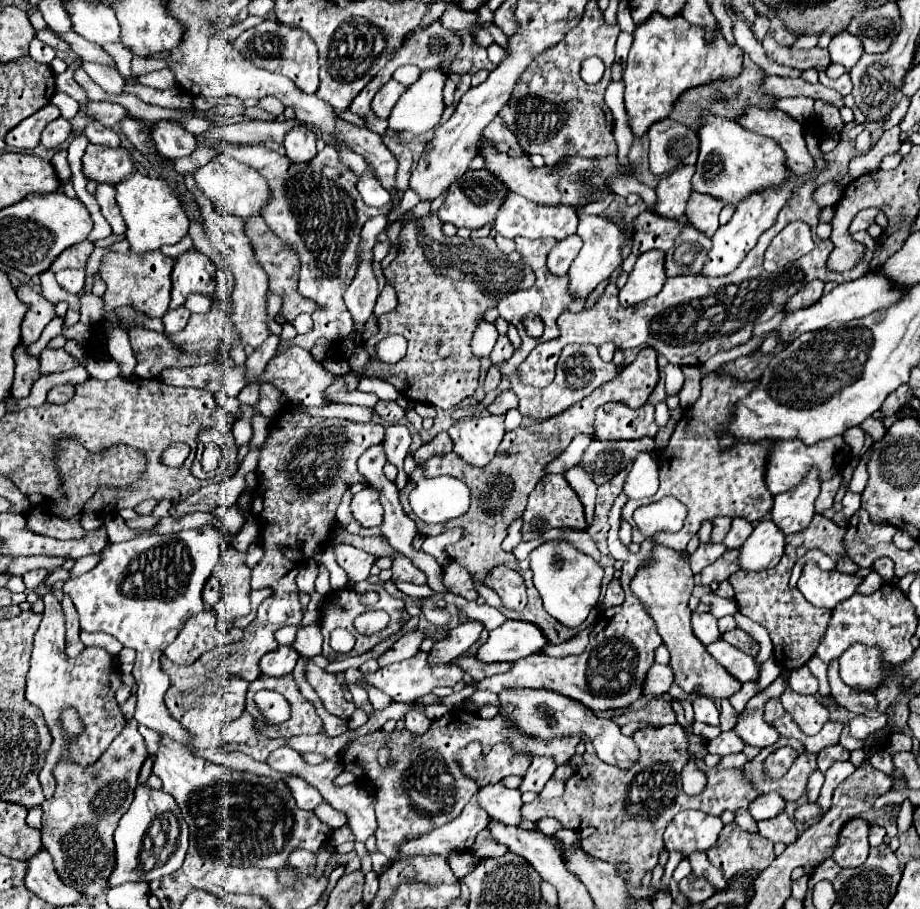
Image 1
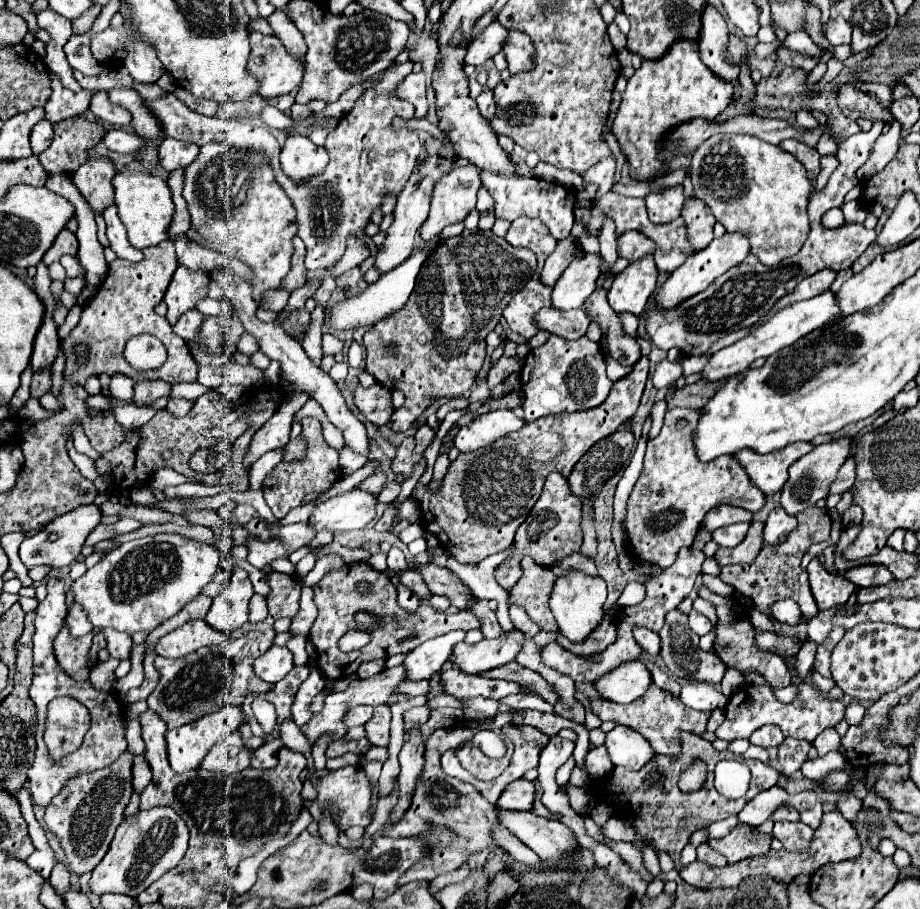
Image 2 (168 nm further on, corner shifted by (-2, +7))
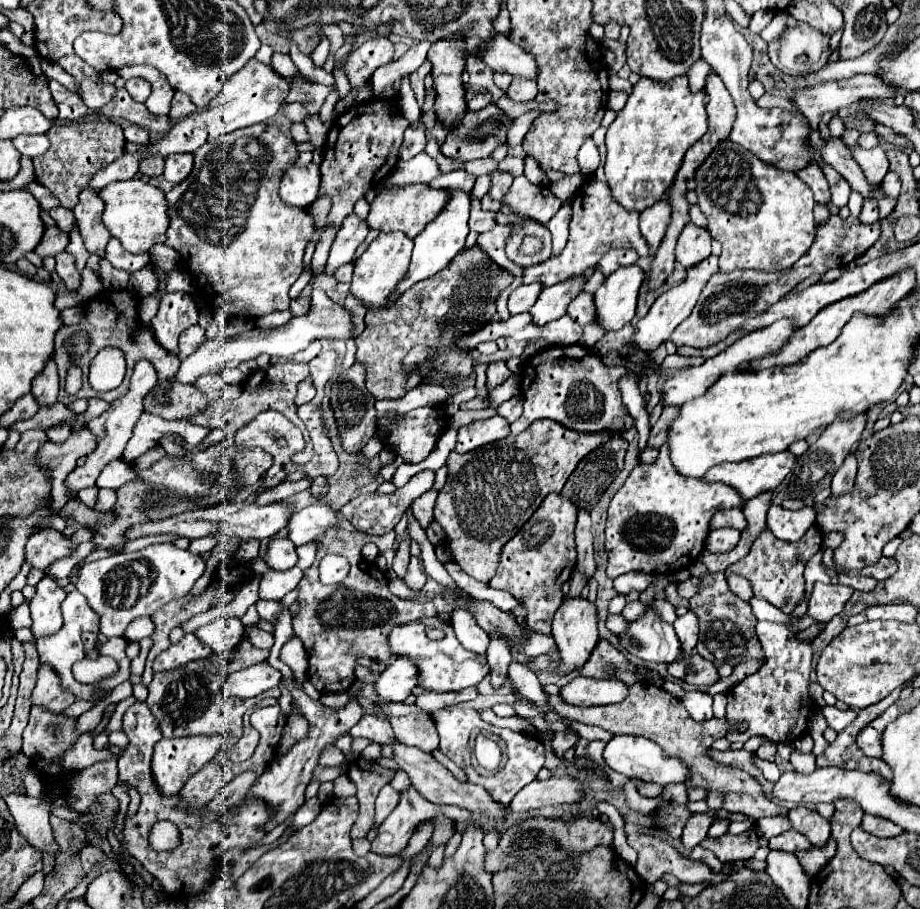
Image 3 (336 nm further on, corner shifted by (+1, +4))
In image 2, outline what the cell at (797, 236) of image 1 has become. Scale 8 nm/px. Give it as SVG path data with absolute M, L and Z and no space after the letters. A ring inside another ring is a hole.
M715 134L697 148L691 162L691 180L695 198L711 208L715 220L723 224L727 232L741 232L749 236L749 254L757 256L761 264L779 264L781 260L795 256L801 250L801 244L805 244L809 234L807 202L813 186L803 164L779 146L749 134Z

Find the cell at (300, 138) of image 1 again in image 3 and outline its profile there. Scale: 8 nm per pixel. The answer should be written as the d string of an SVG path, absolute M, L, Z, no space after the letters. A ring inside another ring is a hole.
M310 161L308 165L292 165L280 179L280 197L294 207L308 207L318 197L320 165Z

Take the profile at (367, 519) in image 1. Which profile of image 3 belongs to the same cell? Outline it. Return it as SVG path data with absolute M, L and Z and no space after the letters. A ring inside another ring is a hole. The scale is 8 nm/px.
M314 503L290 517L288 523L288 539L294 545L304 545L322 537L328 529L336 525L338 511L332 503Z

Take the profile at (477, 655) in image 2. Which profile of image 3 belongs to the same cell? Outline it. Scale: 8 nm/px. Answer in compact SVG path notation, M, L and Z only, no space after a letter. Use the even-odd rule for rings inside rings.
M434 619L434 623L414 621L414 623L394 627L394 631L390 633L390 649L396 655L402 655L402 657L406 655L406 657L414 659L414 663L418 665L418 671L420 671L420 685L428 691L460 691L460 689L466 689L470 685L478 685L490 673L488 661L484 657L478 657L478 655L472 655L466 651L458 643L453 627L444 621L438 623L438 619ZM428 625L442 629L446 633L446 637L440 641L428 639L426 637Z

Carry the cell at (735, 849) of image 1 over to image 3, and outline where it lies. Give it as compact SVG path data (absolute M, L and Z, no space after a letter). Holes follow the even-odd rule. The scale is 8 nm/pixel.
M748 829L740 835L722 835L718 839L704 839L700 845L704 849L712 849L712 853L722 863L732 863L738 859L752 859L758 849L758 831Z

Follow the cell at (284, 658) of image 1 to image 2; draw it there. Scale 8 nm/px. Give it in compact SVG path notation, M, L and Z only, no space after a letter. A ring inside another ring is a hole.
M271 646L263 656L259 656L253 662L253 672L269 684L283 680L291 672L291 668L293 668L293 654L285 646Z

